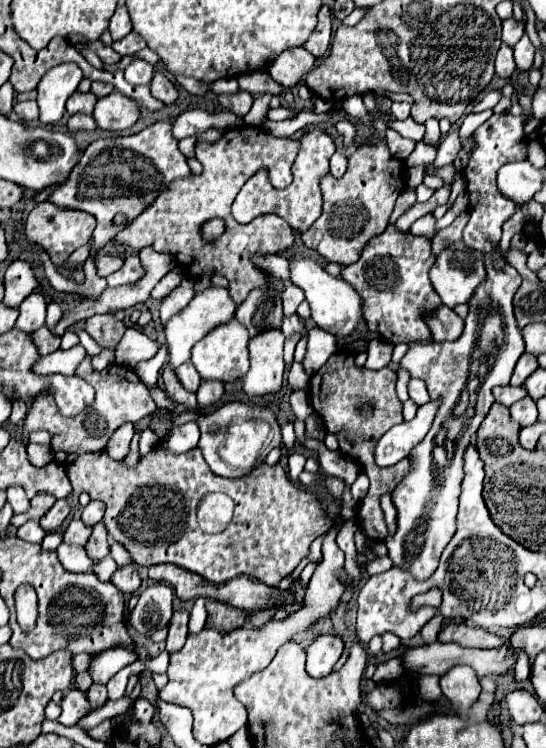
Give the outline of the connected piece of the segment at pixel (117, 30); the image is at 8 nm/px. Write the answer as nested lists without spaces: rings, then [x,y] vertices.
[[[116,8],[112,20],[110,20],[110,34],[112,34],[112,40],[122,40],[126,34],[132,32],[132,22],[130,22],[130,16],[128,16],[128,10],[126,8]]]

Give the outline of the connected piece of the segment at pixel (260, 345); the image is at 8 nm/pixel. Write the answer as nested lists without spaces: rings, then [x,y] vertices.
[[[280,328],[260,332],[250,338],[250,370],[244,378],[248,396],[278,392],[284,376],[284,334]]]

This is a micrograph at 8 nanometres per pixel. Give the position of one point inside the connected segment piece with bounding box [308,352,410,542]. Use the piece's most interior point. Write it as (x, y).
(340, 388)

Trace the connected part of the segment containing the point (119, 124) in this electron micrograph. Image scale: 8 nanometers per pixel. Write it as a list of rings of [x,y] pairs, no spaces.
[[[112,92],[110,96],[100,98],[94,108],[94,120],[102,130],[126,130],[134,126],[138,116],[138,104],[120,92]]]

